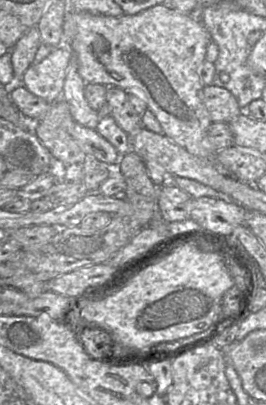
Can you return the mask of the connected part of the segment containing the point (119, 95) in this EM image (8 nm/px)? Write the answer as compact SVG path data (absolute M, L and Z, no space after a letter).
M110 87L107 91L107 104L110 116L127 134L133 135L142 128L141 115L137 113L122 88Z

